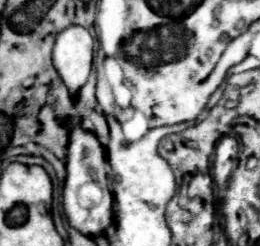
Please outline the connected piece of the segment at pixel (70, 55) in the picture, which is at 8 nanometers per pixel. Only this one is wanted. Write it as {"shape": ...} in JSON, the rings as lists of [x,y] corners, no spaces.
{"shape":[[[72,25],[58,33],[52,59],[70,93],[76,93],[86,83],[92,69],[92,53],[94,39],[84,27]]]}

